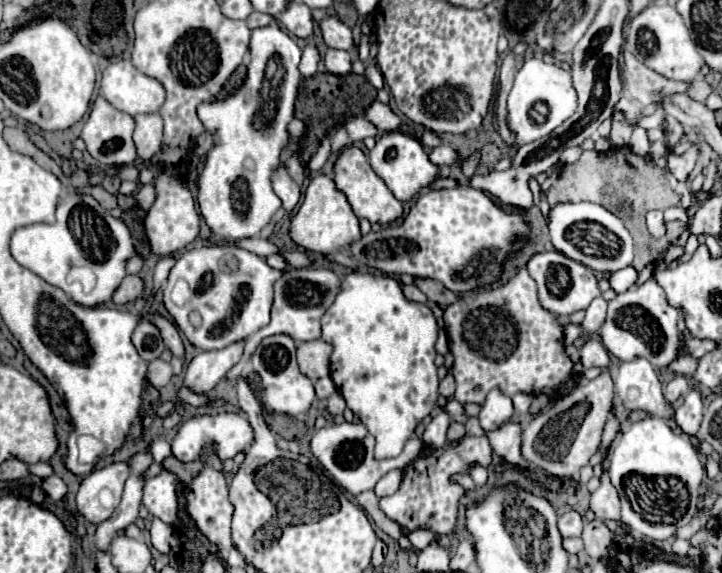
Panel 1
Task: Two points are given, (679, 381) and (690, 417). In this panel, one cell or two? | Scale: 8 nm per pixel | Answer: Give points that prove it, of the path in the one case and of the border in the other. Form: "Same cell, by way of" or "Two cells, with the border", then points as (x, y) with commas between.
Two cells, with the border (674, 406), (679, 405), (679, 403), (681, 403), (681, 401), (683, 401), (683, 399), (690, 393), (690, 390), (693, 387)

